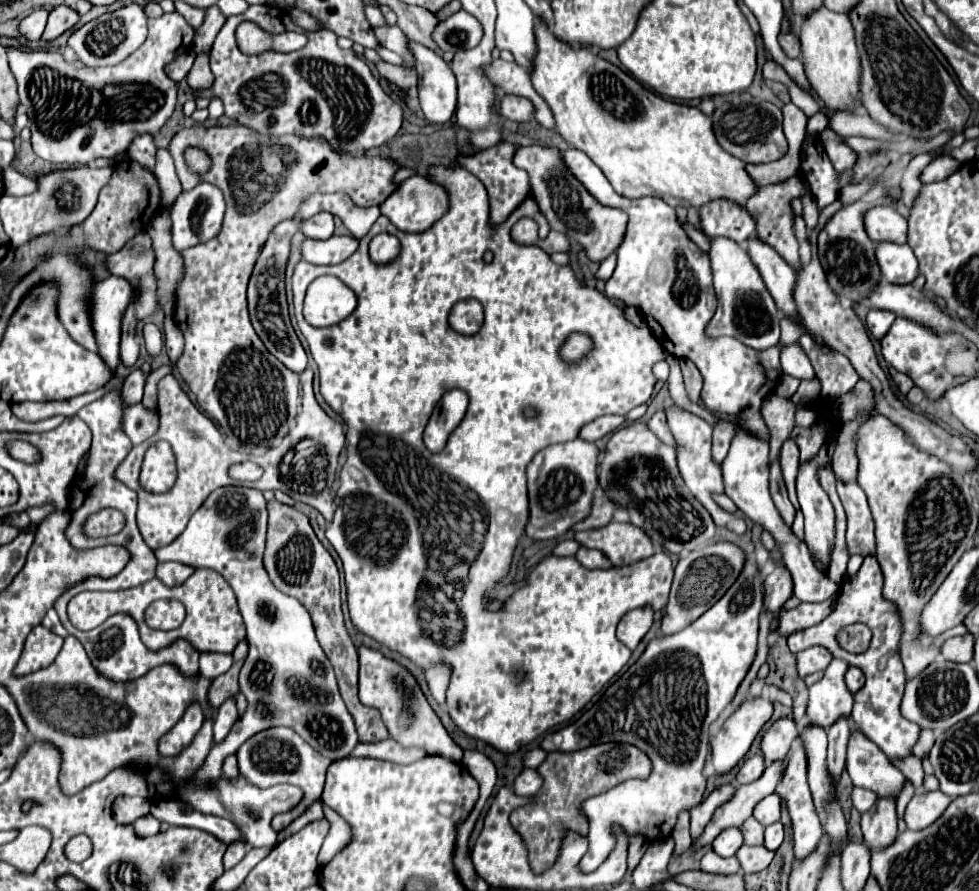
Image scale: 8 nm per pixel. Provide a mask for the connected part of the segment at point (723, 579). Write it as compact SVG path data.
M712 543L680 559L674 573L666 615L662 617L662 633L672 635L694 623L706 609L710 609L710 605L714 605L726 593L732 581L736 581L742 563L744 563L744 551L732 543Z

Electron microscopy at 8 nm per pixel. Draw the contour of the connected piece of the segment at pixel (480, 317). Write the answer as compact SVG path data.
M462 301L456 303L452 313L450 313L450 327L458 333L472 335L480 330L480 325L484 321L484 311L478 301Z

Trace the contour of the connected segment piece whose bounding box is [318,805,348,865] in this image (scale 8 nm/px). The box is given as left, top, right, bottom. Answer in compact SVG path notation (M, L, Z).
M322 805L322 809L324 809L324 819L330 823L330 829L328 829L328 835L320 849L320 855L318 855L320 865L328 863L334 857L334 853L340 851L348 843L348 823L330 807Z

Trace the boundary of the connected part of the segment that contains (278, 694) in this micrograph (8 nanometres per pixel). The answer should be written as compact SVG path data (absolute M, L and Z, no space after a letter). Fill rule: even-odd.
M220 487L214 489L214 493L210 493L200 509L192 515L180 537L176 537L170 545L156 549L158 561L178 561L184 565L218 571L234 589L238 609L246 625L248 657L240 671L240 693L246 695L248 707L234 723L226 739L214 743L212 751L208 753L208 775L220 775L224 757L236 753L246 739L264 729L280 725L294 729L320 755L332 761L344 757L376 757L394 763L412 763L422 759L426 755L424 749L404 747L390 737L380 743L358 743L352 717L338 693L332 665L314 635L310 613L298 599L280 593L262 567L266 519L268 515L262 491L248 487Z

